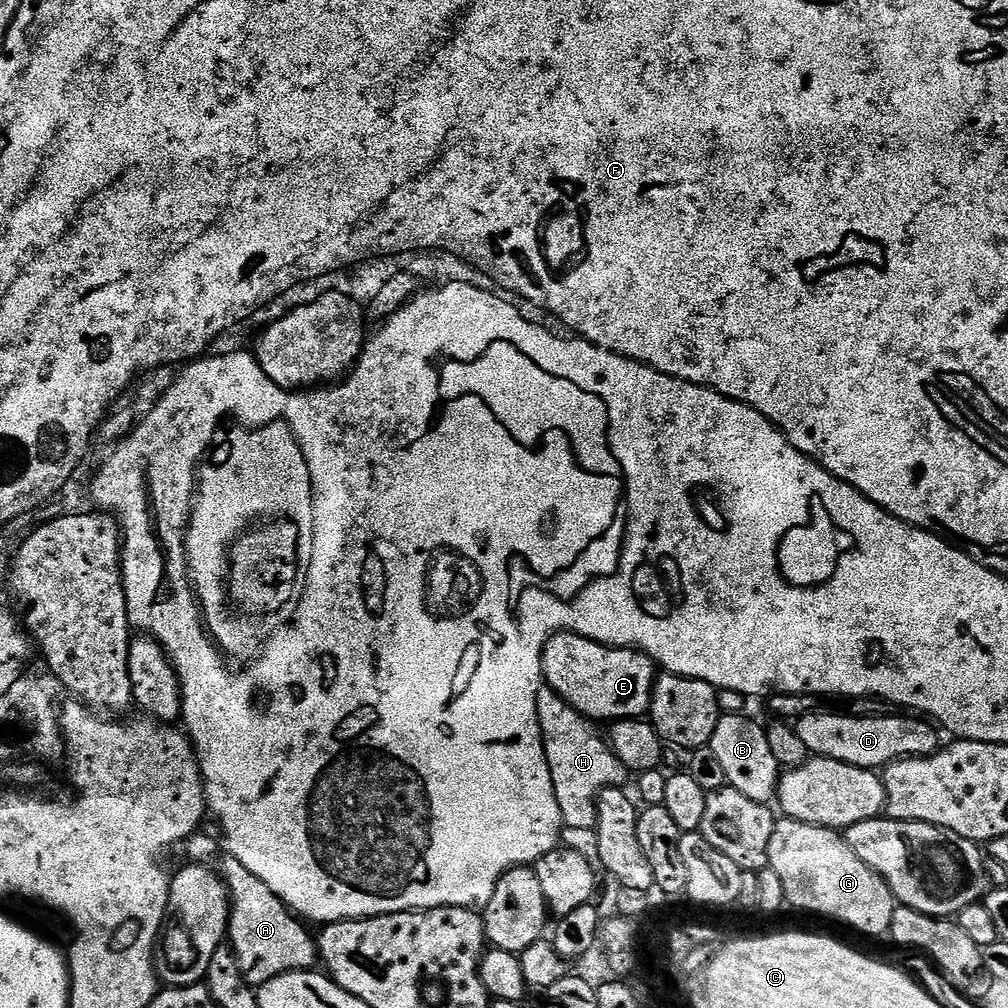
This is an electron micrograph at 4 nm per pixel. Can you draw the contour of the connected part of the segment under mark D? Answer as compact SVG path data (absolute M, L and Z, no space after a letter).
M825 710L802 717L800 721L795 721L794 727L812 756L834 758L838 762L873 770L883 769L885 764L903 760L906 756L931 756L941 747L942 741L936 737L937 729L927 719L913 718L908 714L888 715L838 716L831 710Z

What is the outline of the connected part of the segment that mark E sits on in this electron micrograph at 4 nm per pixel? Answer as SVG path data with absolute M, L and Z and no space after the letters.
M555 632L546 642L542 654L543 683L553 688L575 712L581 712L593 722L640 718L652 707L652 687L656 684L658 665L638 648L612 648L597 640L587 640L576 632Z

